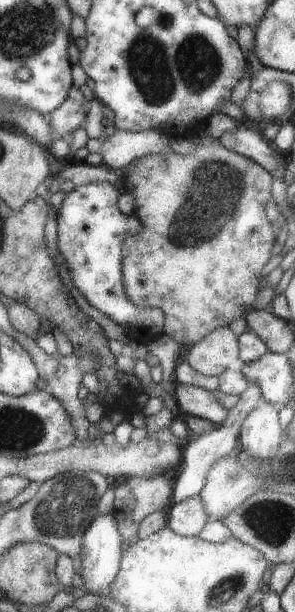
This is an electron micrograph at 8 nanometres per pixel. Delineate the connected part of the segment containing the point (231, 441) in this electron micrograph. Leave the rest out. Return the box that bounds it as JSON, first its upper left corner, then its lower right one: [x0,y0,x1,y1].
[170,383,261,504]

